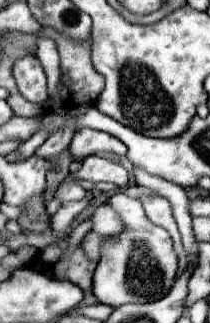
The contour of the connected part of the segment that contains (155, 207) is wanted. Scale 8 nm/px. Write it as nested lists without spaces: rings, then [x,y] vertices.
[[[142,197],[140,201],[142,201],[144,209],[146,209],[146,217],[152,223],[164,227],[174,241],[174,251],[178,257],[178,269],[174,279],[175,283],[186,267],[187,255],[181,242],[181,234],[178,233],[178,227],[176,227],[176,221],[174,221],[172,211],[170,211],[170,203],[164,197]]]

